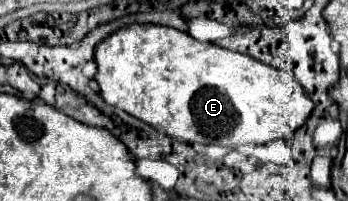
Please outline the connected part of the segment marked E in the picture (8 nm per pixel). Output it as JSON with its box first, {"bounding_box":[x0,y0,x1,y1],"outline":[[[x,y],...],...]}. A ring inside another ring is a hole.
{"bounding_box":[96,24,314,148],"outline":[[[132,24],[110,34],[96,46],[96,82],[100,96],[114,108],[154,126],[186,144],[218,144],[236,148],[242,144],[268,144],[284,138],[292,140],[296,130],[306,124],[314,110],[314,102],[302,90],[288,70],[272,68],[246,54],[230,52],[210,42],[194,40],[188,32],[180,32],[154,24]]]}

